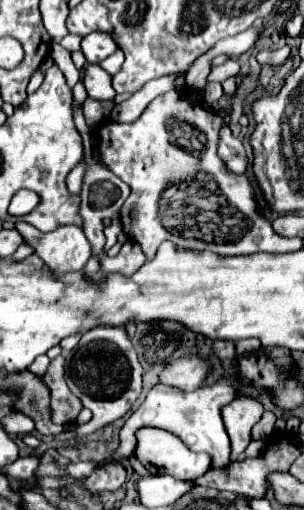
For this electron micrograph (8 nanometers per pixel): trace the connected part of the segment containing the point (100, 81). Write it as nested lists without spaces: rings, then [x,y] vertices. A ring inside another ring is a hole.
[[[85,65],[85,87],[87,87],[87,93],[89,97],[98,100],[98,92],[105,92],[106,96],[103,96],[103,100],[112,100],[116,95],[115,90],[112,87],[112,77],[105,73],[99,65]]]

